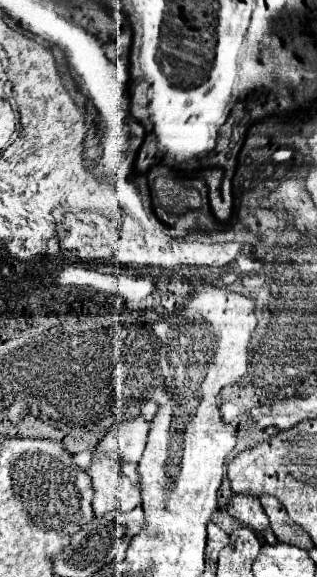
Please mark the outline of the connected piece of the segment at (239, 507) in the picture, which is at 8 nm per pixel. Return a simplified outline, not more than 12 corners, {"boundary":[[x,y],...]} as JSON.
{"boundary":[[234,497],[228,513],[256,533],[270,529],[262,503]]}

